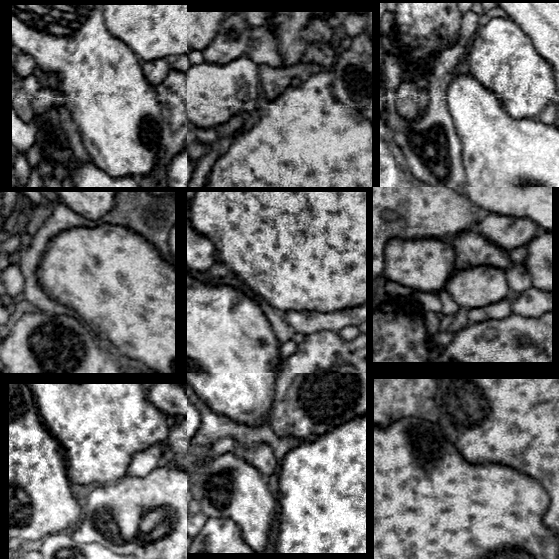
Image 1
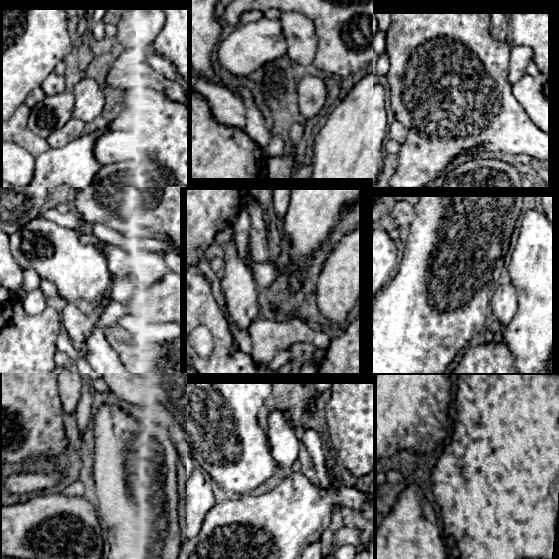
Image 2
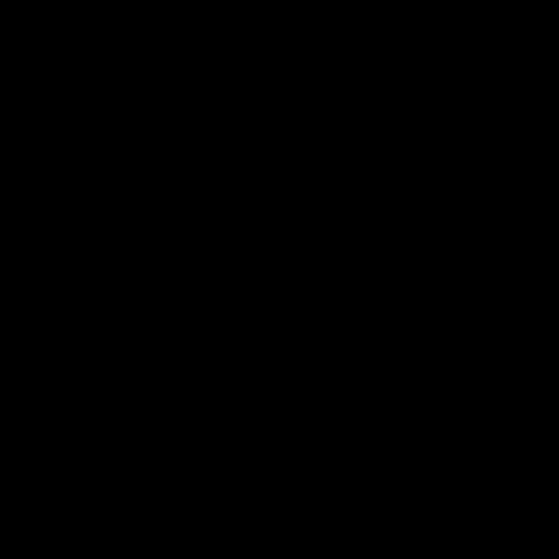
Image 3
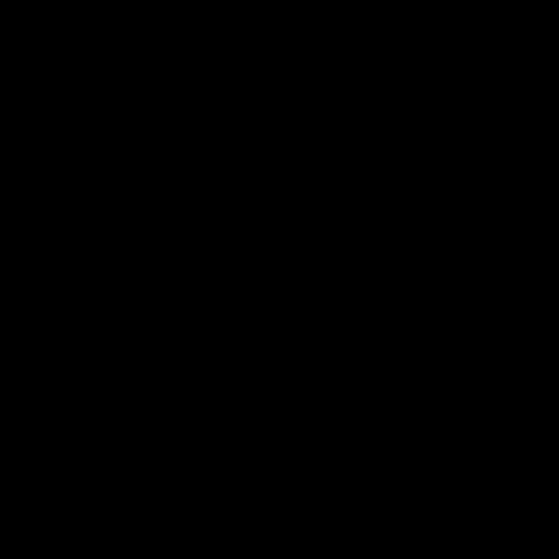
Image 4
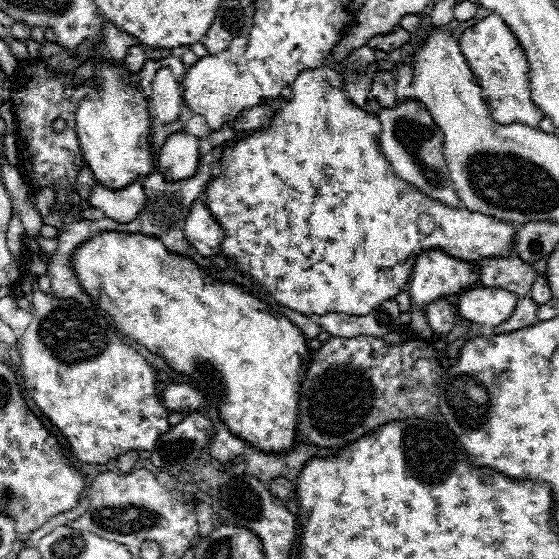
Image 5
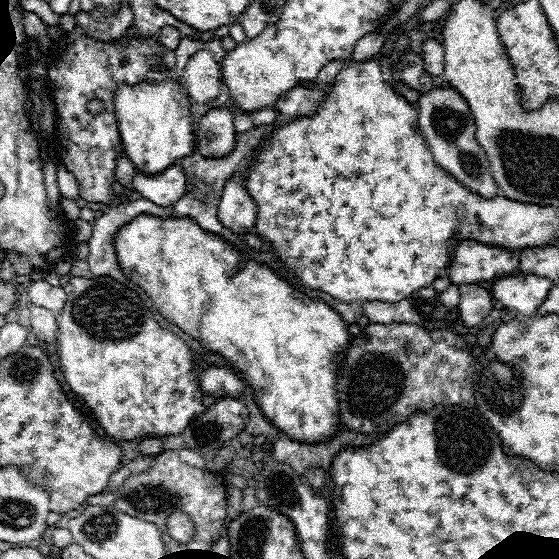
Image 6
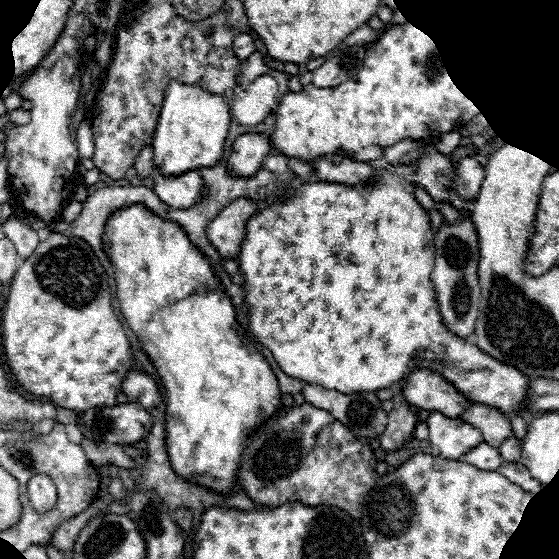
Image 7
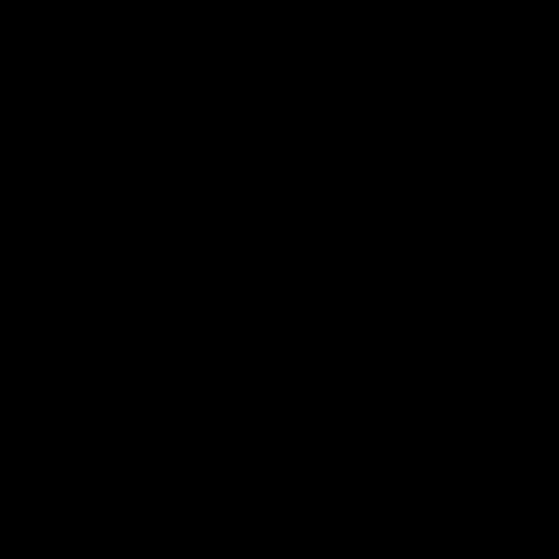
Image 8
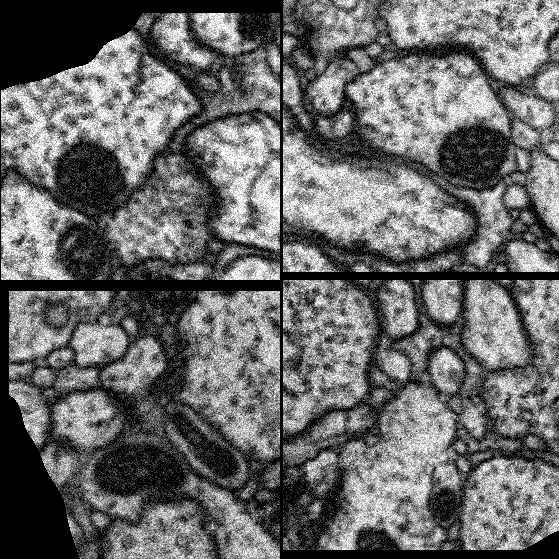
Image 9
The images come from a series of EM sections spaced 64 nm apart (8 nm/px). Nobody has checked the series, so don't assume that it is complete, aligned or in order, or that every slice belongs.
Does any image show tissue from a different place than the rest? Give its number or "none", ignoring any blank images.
2

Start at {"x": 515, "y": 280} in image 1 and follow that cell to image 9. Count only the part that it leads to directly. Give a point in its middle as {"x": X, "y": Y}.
{"x": 43, "y": 377}

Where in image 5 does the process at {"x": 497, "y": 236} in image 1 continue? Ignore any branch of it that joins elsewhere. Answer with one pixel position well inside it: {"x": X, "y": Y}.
{"x": 534, "y": 241}

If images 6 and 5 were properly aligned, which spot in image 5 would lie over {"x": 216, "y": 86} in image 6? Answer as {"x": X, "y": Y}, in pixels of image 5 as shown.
{"x": 179, "y": 105}

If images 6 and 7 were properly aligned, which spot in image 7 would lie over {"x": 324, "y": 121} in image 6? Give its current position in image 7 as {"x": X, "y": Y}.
{"x": 346, "y": 194}

